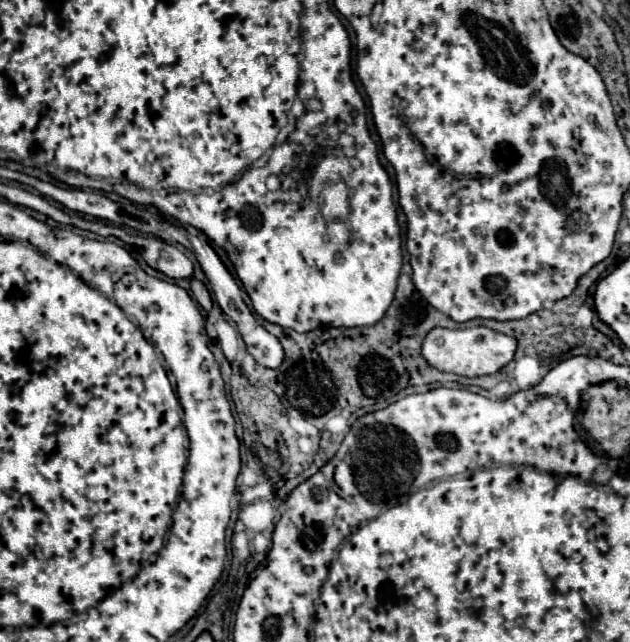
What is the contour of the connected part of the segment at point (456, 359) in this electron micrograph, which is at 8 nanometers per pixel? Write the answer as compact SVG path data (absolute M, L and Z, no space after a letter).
M477 326L477 328L451 329L435 328L427 334L423 340L421 352L423 358L437 370L441 372L451 372L459 376L485 376L485 374L495 374L503 366L507 366L517 350L517 340L513 336L495 332L487 326Z

